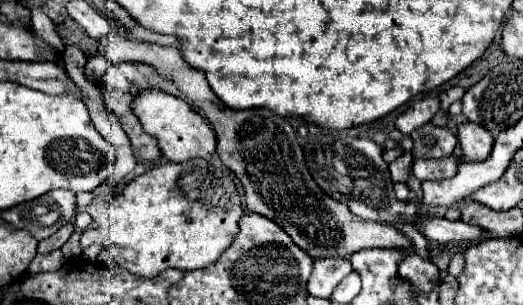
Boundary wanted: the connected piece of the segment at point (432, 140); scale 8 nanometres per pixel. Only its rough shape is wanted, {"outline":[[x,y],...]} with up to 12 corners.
{"outline":[[433,122],[415,132],[413,158],[445,158],[457,146],[455,134]]}

